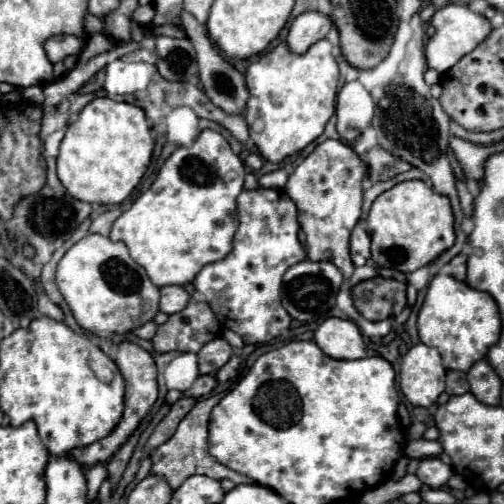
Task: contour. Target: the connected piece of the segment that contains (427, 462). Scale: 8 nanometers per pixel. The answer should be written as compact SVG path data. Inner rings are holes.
M426 457L420 459L418 469L416 469L416 477L426 483L432 489L440 489L446 485L446 481L452 477L452 467L442 463L438 457Z

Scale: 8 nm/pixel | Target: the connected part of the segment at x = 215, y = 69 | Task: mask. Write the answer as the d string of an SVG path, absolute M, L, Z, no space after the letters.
M188 11L182 13L180 17L182 21L182 27L186 31L186 37L192 41L194 49L196 49L196 55L198 55L198 71L200 71L200 83L202 83L202 89L204 93L208 95L208 99L216 105L216 107L222 107L228 115L242 115L244 109L246 109L246 103L250 99L250 91L246 87L246 77L244 73L240 73L232 63L226 61L226 57L216 49L216 45L212 43L212 39L208 37L206 33L206 27L202 23L198 23L194 19L194 15L190 15Z

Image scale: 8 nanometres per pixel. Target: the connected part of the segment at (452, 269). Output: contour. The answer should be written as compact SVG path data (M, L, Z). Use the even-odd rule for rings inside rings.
M456 255L450 263L448 263L448 273L452 275L452 277L456 277L458 281L462 281L464 277L466 277L466 255Z

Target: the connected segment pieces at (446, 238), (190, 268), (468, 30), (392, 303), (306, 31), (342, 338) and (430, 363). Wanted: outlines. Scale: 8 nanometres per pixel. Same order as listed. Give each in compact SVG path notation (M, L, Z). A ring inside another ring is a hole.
M404 181L382 193L370 209L366 229L372 237L372 259L380 267L412 273L454 245L454 213L450 199L438 195L424 181Z
M206 129L190 147L178 147L168 157L152 187L116 219L110 231L110 239L126 243L132 259L146 269L156 287L192 283L194 275L198 275L204 265L222 261L232 251L232 239L238 227L236 197L242 193L244 175L244 163L238 155L232 153L228 141L220 133Z
M450 3L450 5L438 9L434 13L430 25L436 31L430 37L430 41L426 43L426 61L428 61L428 67L438 73L446 73L464 55L468 55L478 43L482 43L482 39L486 39L486 35L490 35L490 31L492 31L488 19L470 11L466 5L458 5L458 3Z
M380 275L354 285L352 295L356 309L368 321L382 321L394 317L402 311L402 307L406 307L406 285L396 279L386 279ZM362 291L370 291L372 299L362 301L360 297Z
M306 11L294 19L290 33L286 37L286 45L290 47L292 53L304 55L316 41L326 37L330 27L332 27L330 17L316 11Z
M330 317L316 331L314 341L322 353L332 359L362 359L366 357L364 339L350 319Z
M418 343L408 349L400 365L400 391L414 407L430 407L444 391L446 369L434 347Z

